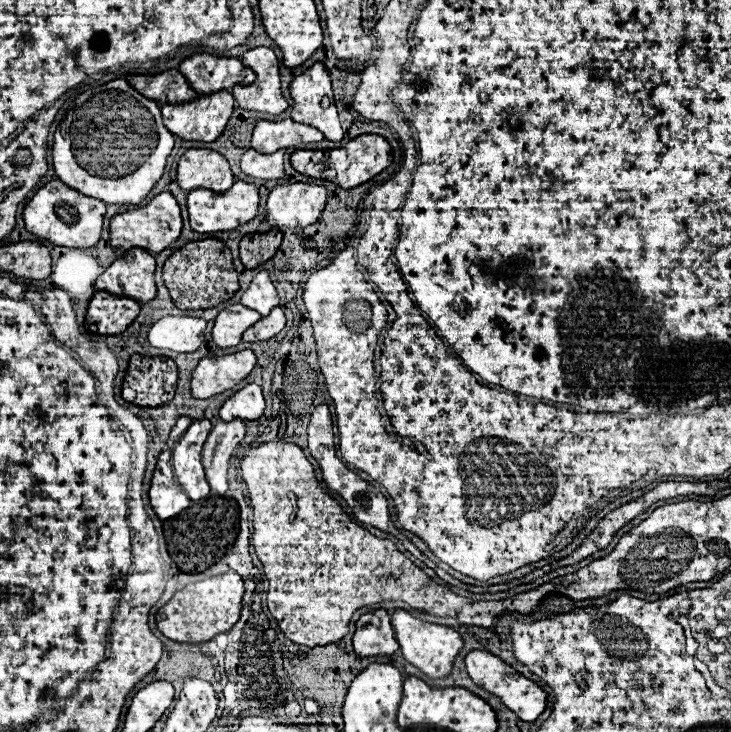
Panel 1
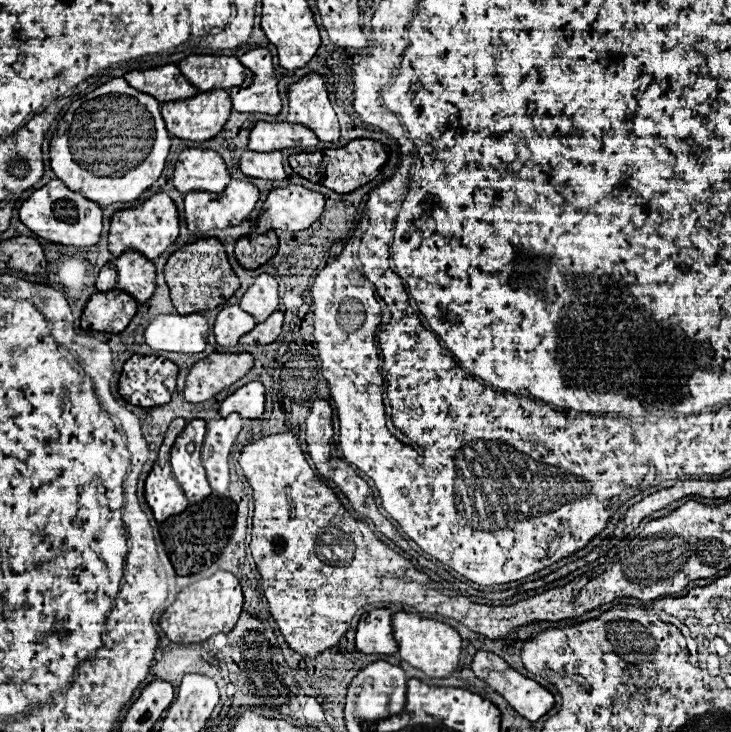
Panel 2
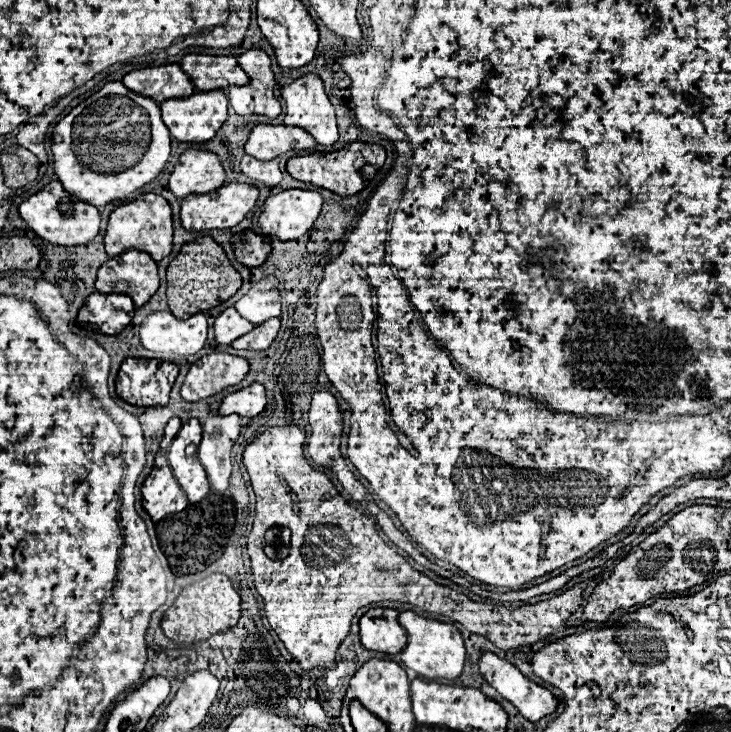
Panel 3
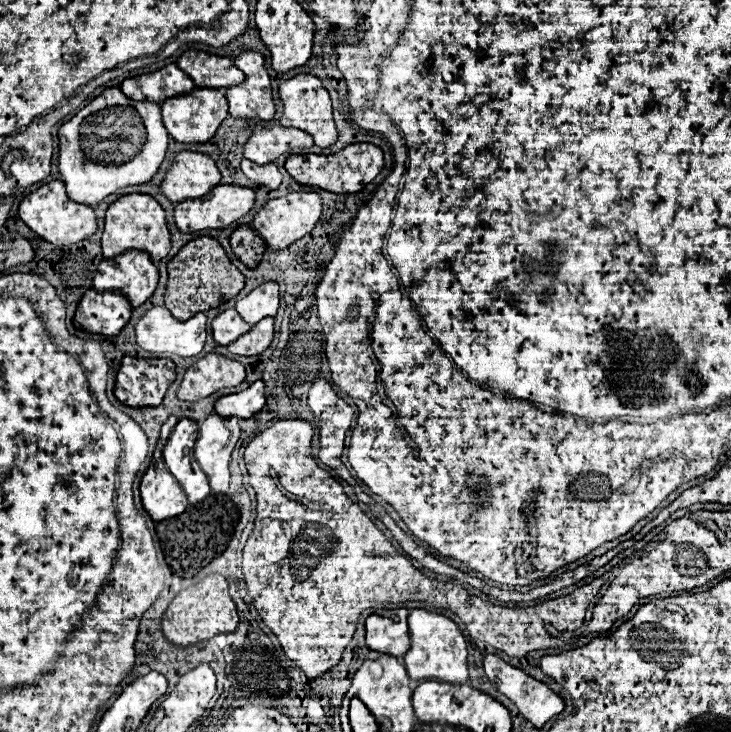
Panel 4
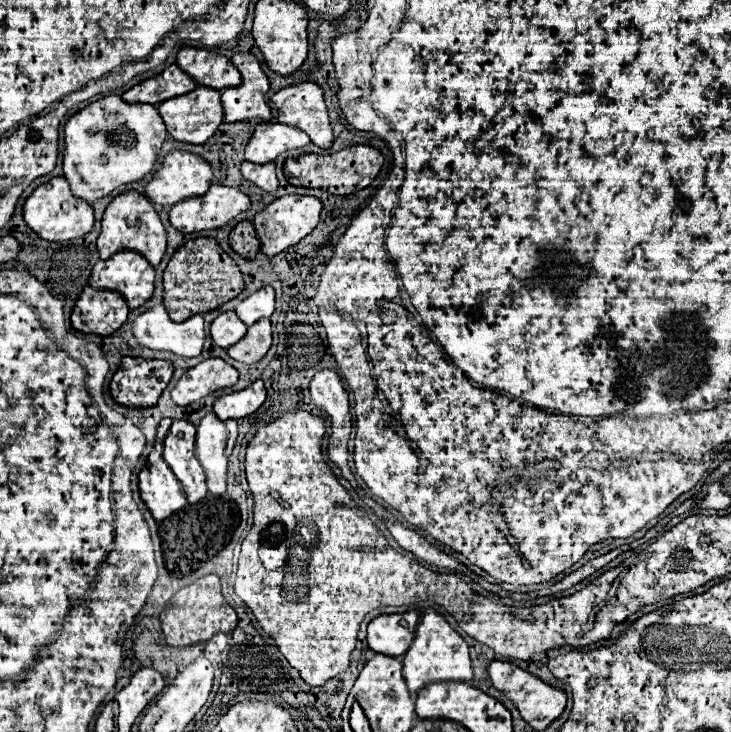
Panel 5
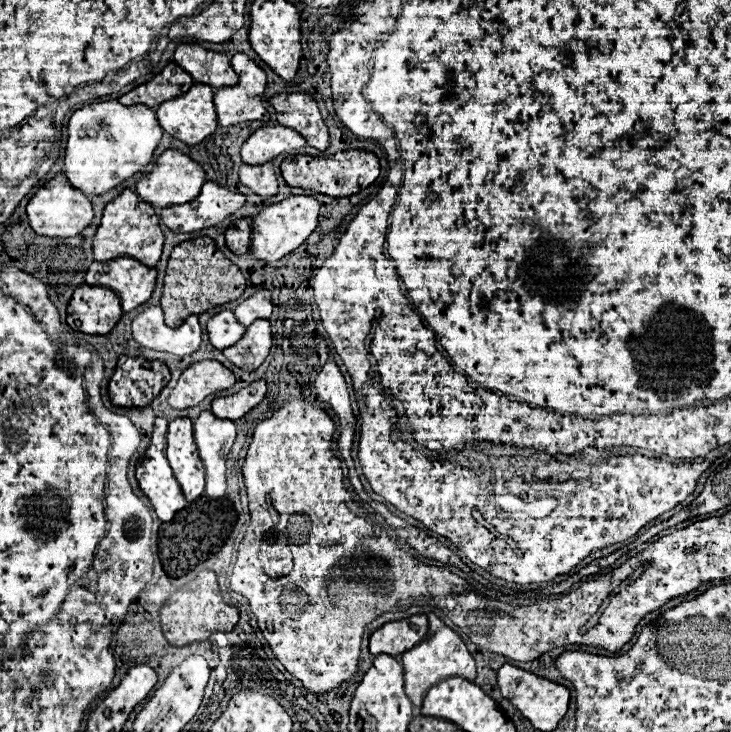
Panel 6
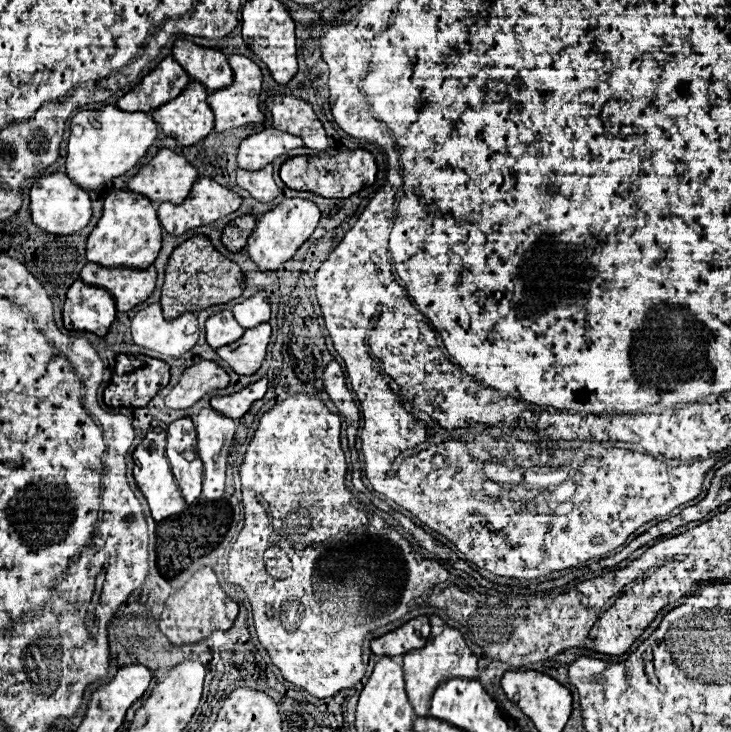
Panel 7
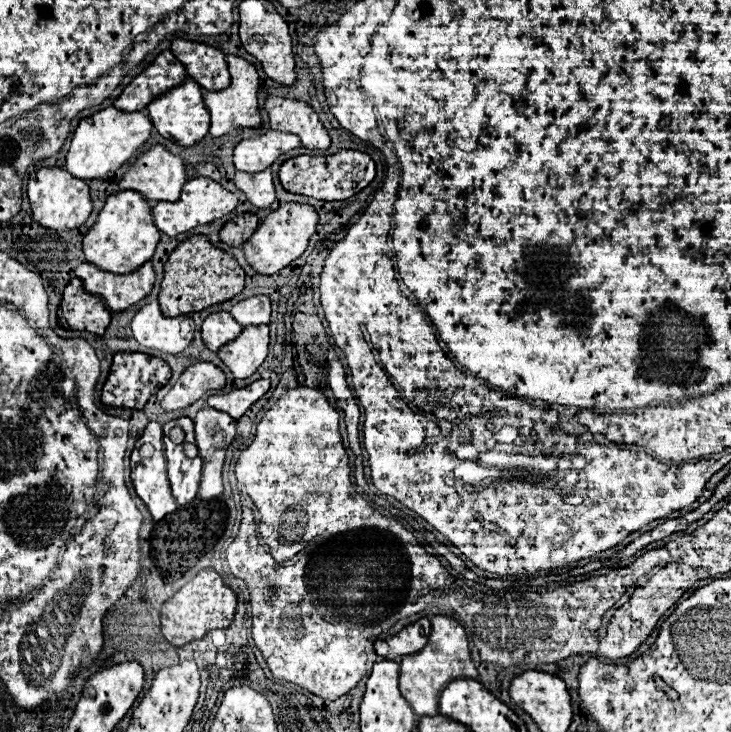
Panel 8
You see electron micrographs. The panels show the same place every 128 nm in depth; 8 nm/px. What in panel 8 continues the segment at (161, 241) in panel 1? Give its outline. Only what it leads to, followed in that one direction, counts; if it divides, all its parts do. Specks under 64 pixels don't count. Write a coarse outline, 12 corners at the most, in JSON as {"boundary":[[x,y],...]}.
{"boundary":[[134,190],[108,196],[84,236],[86,262],[128,274],[160,232]]}

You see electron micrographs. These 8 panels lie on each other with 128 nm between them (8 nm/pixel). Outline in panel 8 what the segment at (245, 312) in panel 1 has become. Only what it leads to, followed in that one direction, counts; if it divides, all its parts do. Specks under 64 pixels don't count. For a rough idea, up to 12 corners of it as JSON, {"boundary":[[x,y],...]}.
{"boundary":[[230,312],[210,314],[202,340],[214,352],[238,338],[242,326]]}

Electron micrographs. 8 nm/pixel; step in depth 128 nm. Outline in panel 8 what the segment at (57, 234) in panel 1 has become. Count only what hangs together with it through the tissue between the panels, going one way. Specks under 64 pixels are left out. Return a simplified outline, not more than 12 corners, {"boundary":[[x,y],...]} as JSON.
{"boundary":[[38,168],[28,198],[34,220],[78,228],[92,212],[88,184]]}

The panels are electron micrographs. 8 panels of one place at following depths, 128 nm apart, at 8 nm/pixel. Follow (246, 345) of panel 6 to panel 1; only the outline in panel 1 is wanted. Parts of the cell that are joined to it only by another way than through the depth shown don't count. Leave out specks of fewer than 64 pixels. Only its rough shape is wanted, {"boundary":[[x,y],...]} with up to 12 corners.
{"boundary":[[276,306],[242,336],[244,342],[270,340],[286,324],[284,310]]}

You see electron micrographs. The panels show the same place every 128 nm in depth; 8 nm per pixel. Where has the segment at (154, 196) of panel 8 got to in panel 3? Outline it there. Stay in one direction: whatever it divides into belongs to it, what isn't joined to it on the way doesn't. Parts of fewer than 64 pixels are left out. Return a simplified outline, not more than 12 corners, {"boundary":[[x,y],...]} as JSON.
{"boundary":[[186,150],[170,174],[176,198],[218,190],[214,152]]}

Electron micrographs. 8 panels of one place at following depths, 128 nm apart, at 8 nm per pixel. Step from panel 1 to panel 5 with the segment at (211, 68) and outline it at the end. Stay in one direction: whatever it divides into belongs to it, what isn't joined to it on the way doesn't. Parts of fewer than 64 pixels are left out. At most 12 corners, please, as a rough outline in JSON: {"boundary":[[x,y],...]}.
{"boundary":[[182,48],[176,64],[200,86],[238,86],[228,58]]}

